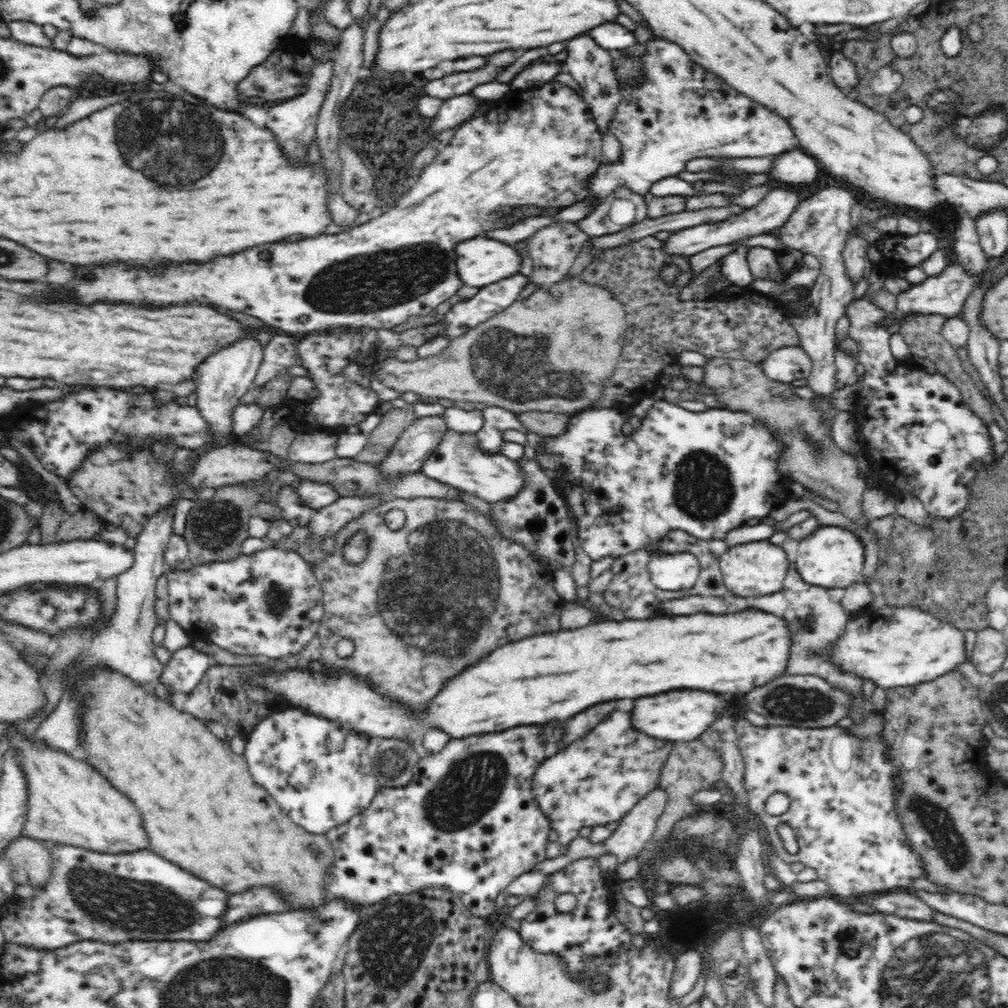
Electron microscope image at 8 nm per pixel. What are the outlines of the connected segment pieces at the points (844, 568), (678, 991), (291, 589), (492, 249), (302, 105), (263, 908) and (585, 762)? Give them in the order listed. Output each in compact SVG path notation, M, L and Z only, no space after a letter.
M819 526L814 534L800 540L796 554L796 568L804 582L826 589L848 588L863 583L862 570L865 563L865 546L852 531L838 526Z
M688 950L676 956L676 968L670 982L670 997L681 999L688 994L699 976L703 973L704 954L697 950Z
M270 545L267 550L241 555L227 562L194 565L191 570L166 573L169 616L192 637L194 642L211 642L240 656L262 654L281 659L302 652L317 635L324 614L323 592L311 566L296 552Z
M489 237L464 240L456 248L458 277L464 284L480 289L518 274L522 257L512 246Z
M335 59L332 61L314 61L312 73L308 78L305 78L307 88L304 94L288 101L278 102L272 108L268 105L266 106L268 110L266 127L275 135L276 140L280 142L280 146L284 148L284 152L290 158L302 158L302 156L306 156L306 150L314 142L317 118L331 84L334 61Z
M252 888L244 894L232 894L227 897L228 908L223 914L221 922L224 926L238 922L238 918L252 918L260 914L270 914L270 912L286 912L289 902L282 900L272 888Z
M612 712L588 734L543 761L531 780L531 790L551 829L558 833L561 847L578 838L584 827L620 820L646 794L660 787L660 770L670 748L672 743L652 740L650 735L634 730L632 712Z

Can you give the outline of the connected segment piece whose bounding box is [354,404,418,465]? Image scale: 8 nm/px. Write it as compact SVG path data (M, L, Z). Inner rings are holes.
M412 404L407 408L392 409L383 414L378 426L370 434L367 446L358 452L354 459L362 463L380 464L386 452L399 439L402 431L417 418Z

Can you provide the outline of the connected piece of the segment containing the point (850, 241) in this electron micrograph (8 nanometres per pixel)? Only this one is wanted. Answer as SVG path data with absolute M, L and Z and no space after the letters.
M861 236L846 238L844 250L842 250L846 274L852 282L858 282L860 278L868 278L872 272L874 263L868 259L867 248L871 244Z

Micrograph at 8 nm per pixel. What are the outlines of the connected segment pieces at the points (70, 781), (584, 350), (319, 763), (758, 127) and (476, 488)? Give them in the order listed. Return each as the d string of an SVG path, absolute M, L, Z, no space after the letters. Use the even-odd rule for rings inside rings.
M14 722L5 730L4 738L7 748L16 749L20 767L24 771L26 789L28 789L28 814L22 835L34 840L53 841L60 845L72 844L78 848L88 848L94 852L136 852L150 848L148 835L146 835L142 815L135 804L128 797L112 786L112 783L96 770L92 764L80 759L68 756L65 752L54 750L47 744L39 744L33 740L33 736L23 736L15 728L18 722Z
M567 275L556 284L542 286L536 289L528 298L521 297L508 308L504 308L502 312L498 312L496 316L492 316L488 320L481 322L478 326L471 328L462 336L451 339L450 345L444 351L430 357L421 357L415 361L400 361L392 356L388 359L378 360L370 367L375 369L375 375L384 386L392 388L398 392L415 392L422 396L430 398L448 398L456 404L484 402L487 406L498 406L513 412L514 415L522 414L522 412L554 412L560 414L572 414L582 411L586 406L590 406L592 402L600 398L601 392L604 392L604 384L608 382L613 371L617 367L620 359L620 352L626 344L626 331L628 330L627 313L623 304L606 288L602 288L598 284L588 284L581 279L581 275L571 277Z
M286 708L260 720L245 740L244 758L250 766L254 782L264 786L270 796L274 796L278 806L288 812L292 822L311 834L326 835L338 825L349 822L356 814L368 808L380 788L376 776L372 773L373 759L368 755L370 739L350 728L340 728L334 720L324 720L320 716L304 714L302 710ZM330 732L336 732L336 742L328 742Z
M655 38L645 44L645 49L646 52L640 56L644 65L644 80L640 86L634 88L620 85L621 104L610 122L609 130L621 145L620 160L605 160L588 178L586 187L590 191L590 197L593 197L592 209L620 185L645 195L657 180L666 176L677 176L694 158L758 158L782 154L796 148L798 143L795 133L790 124L782 120L782 116L766 110L764 106L758 108L755 101L742 96L731 86L726 86L716 74L693 62L679 44Z
M446 430L440 444L424 460L420 472L450 487L473 494L486 502L506 502L524 488L524 475L516 461L495 452L482 452L475 434Z

